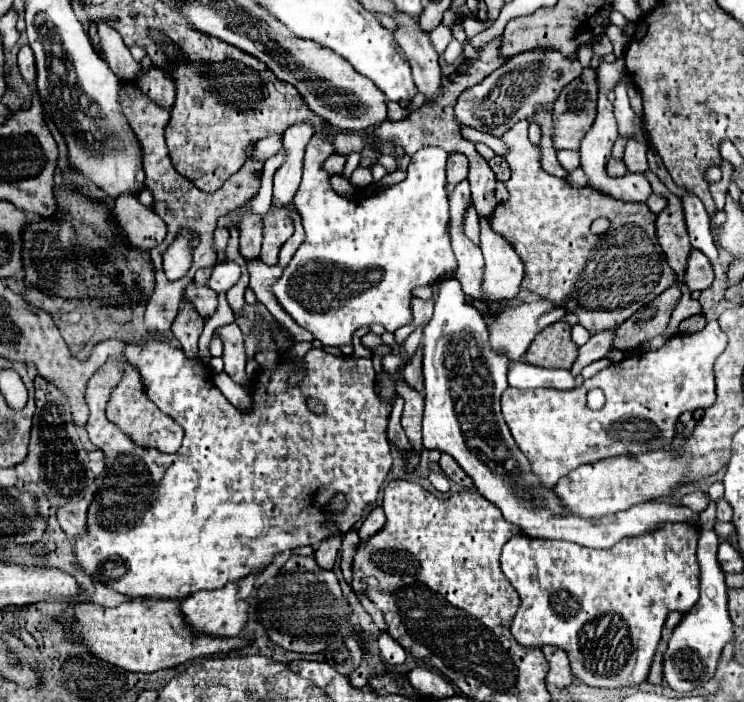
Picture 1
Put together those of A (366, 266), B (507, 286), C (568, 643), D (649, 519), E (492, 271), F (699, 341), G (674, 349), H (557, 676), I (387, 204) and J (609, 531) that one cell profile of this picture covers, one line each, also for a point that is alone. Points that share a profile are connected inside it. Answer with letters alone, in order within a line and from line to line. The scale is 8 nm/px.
A I
B E
C
D J
F G
H

